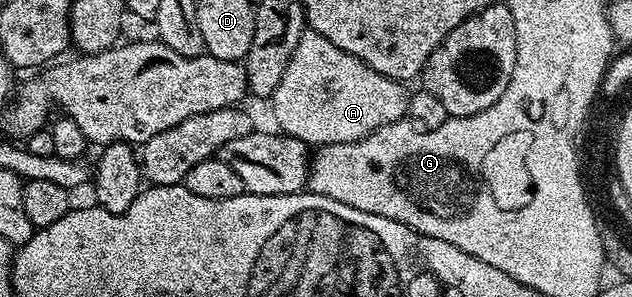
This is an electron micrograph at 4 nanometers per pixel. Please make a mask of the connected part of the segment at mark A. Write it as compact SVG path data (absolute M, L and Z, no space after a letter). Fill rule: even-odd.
M306 30L300 37L284 78L272 96L274 119L285 134L315 148L366 139L376 129L407 118L411 92L405 82L376 73L364 61L344 53L328 37Z

